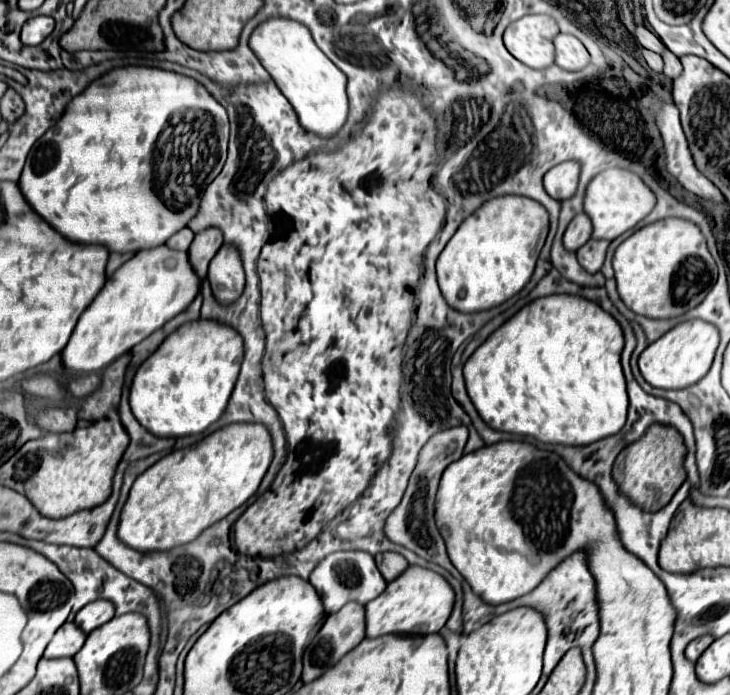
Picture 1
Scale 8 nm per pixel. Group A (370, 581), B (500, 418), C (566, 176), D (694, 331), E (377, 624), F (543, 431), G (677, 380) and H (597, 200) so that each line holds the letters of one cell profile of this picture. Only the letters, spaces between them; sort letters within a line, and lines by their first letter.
A
B F
C
D G
E
H

